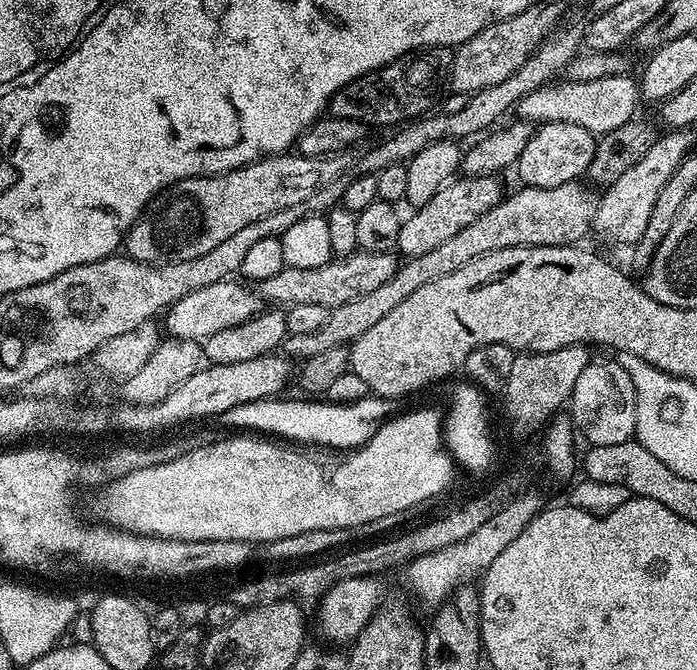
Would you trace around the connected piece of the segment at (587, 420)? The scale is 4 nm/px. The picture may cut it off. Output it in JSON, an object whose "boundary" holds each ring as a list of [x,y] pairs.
{"boundary":[[[590,362],[575,383],[570,397],[571,404],[573,425],[582,430],[587,443],[593,446],[616,444],[622,438],[633,437],[636,433],[636,391],[633,390],[629,372],[622,364],[608,369],[604,362]]]}

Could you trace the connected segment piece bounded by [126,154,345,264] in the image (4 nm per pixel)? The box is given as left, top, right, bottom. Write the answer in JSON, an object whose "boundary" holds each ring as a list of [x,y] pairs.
{"boundary":[[[292,154],[266,156],[229,172],[219,172],[217,176],[191,176],[185,180],[177,180],[157,194],[152,203],[133,222],[132,229],[126,237],[127,255],[144,264],[202,258],[202,254],[210,254],[214,246],[226,242],[226,238],[230,238],[232,234],[238,234],[242,226],[250,226],[250,222],[258,222],[258,218],[266,218],[266,214],[286,210],[286,206],[304,204],[319,188],[333,183],[339,177],[336,175],[344,168],[345,157],[340,154],[333,154],[327,158],[288,155]]]}

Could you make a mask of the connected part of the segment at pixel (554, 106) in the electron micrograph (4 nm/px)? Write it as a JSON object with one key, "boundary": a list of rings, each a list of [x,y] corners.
{"boundary":[[[617,74],[593,82],[578,83],[560,80],[534,90],[519,101],[516,114],[519,119],[533,124],[574,123],[595,136],[601,136],[617,129],[635,117],[636,106],[640,103],[639,83],[628,74]]]}

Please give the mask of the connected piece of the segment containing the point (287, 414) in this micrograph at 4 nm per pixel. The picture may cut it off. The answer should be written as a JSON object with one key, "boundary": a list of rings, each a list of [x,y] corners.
{"boundary":[[[367,396],[357,402],[357,404],[334,404],[326,400],[313,400],[310,398],[290,400],[286,397],[267,397],[263,400],[255,400],[252,403],[243,403],[242,406],[232,407],[220,417],[221,423],[234,426],[236,428],[233,429],[236,430],[249,430],[282,440],[287,440],[286,438],[288,438],[290,440],[287,441],[290,442],[298,440],[300,442],[308,442],[306,444],[310,446],[334,446],[336,448],[344,448],[343,450],[352,450],[359,445],[367,443],[380,425],[393,415],[393,401],[387,397]]]}

